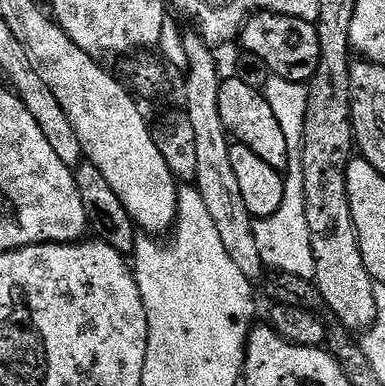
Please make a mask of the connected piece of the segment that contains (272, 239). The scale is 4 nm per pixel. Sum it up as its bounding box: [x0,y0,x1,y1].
[255,79,309,277]

